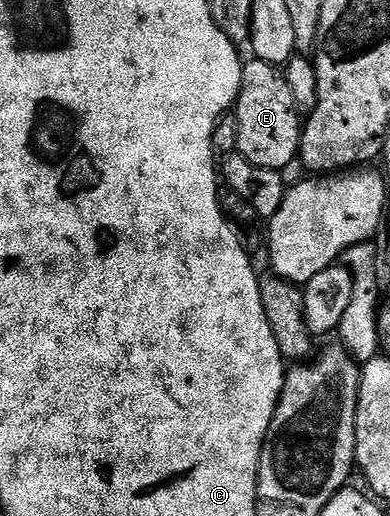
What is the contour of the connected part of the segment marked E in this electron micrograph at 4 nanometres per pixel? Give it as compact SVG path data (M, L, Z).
M265 61L249 62L244 65L244 78L234 106L238 123L236 152L258 167L281 169L300 152L302 117L296 112L294 95L290 95L290 83L286 83L283 72Z

